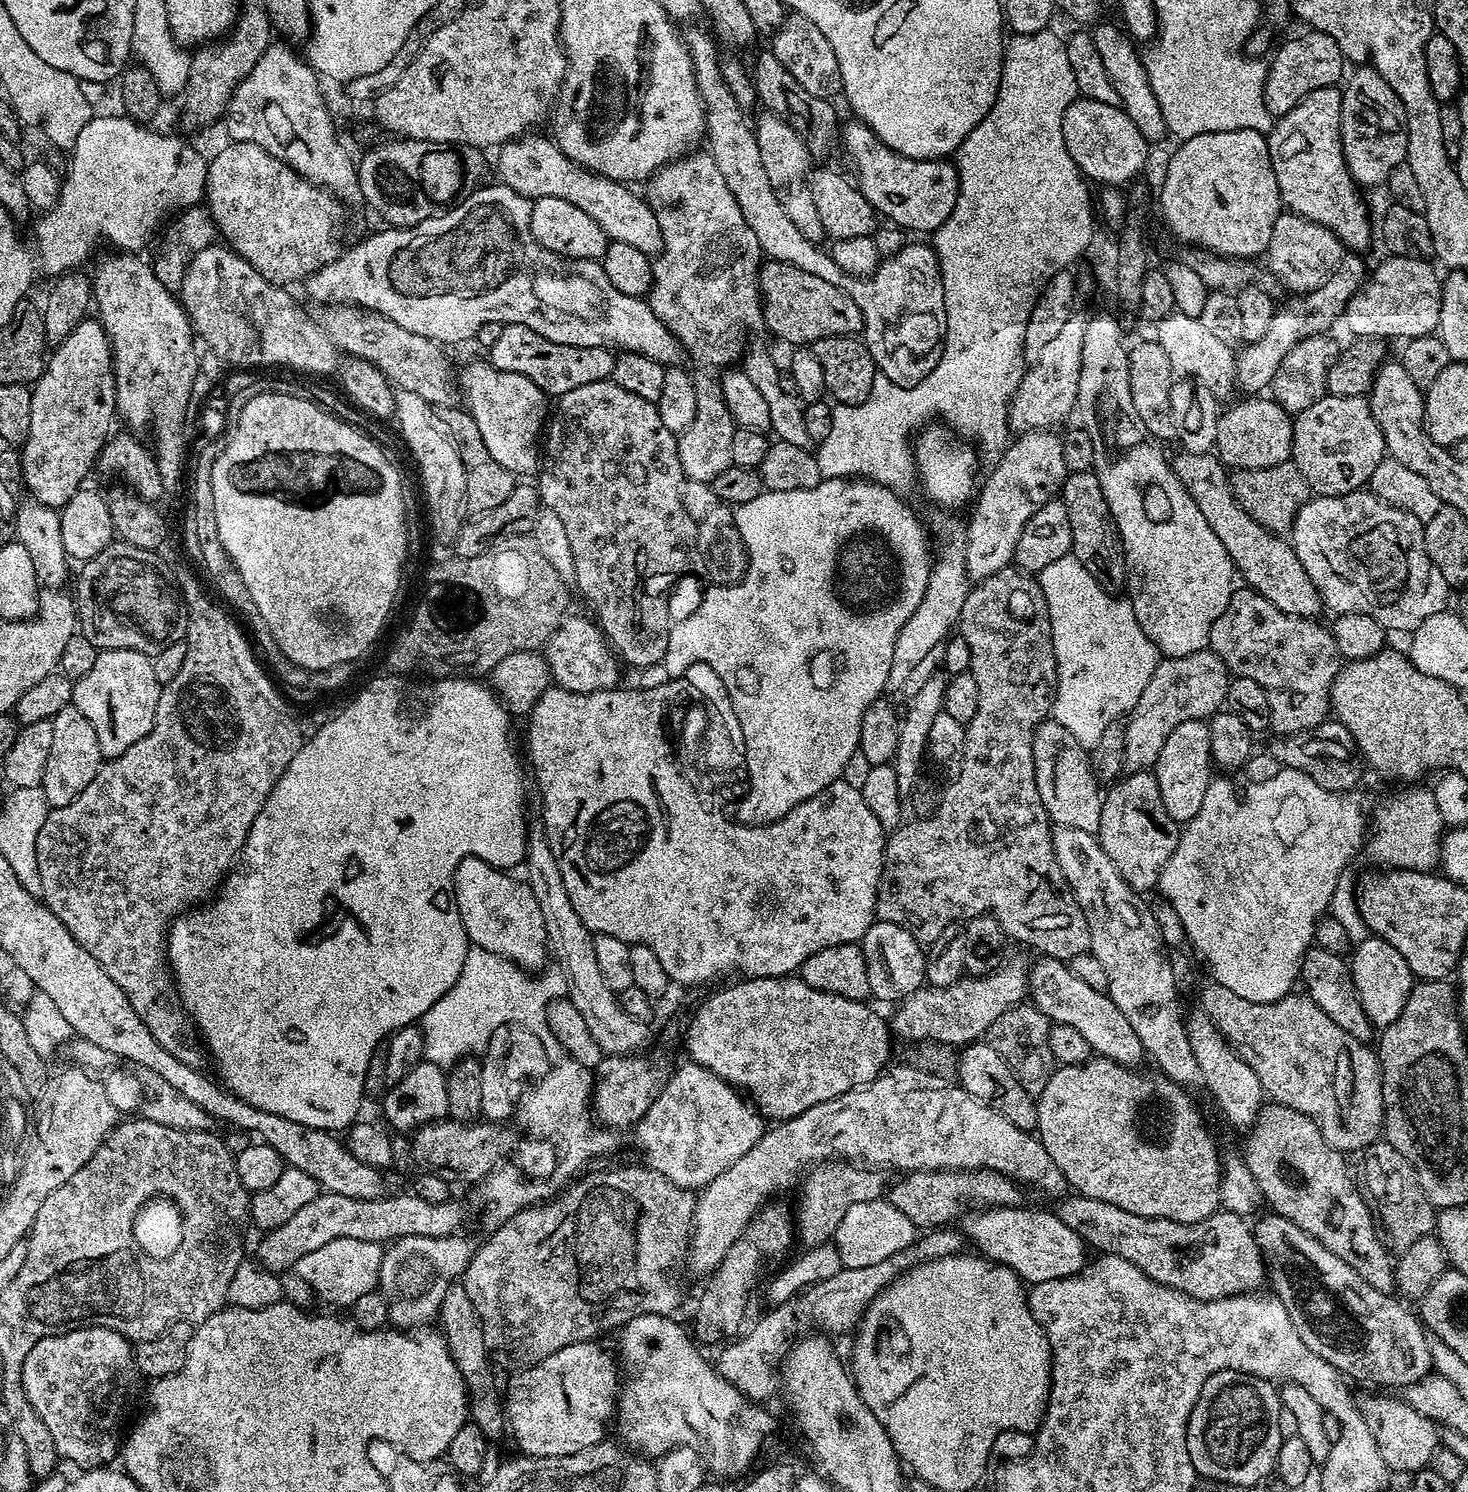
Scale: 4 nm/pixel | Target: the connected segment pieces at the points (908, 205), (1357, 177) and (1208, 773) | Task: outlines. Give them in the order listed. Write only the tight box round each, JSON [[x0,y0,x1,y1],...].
[[838,119,960,233],[1340,66,1408,185],[1154,720,1214,826]]

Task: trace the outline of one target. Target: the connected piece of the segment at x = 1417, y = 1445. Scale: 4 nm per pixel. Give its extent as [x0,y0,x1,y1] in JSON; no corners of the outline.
[1359,1394,1441,1474]

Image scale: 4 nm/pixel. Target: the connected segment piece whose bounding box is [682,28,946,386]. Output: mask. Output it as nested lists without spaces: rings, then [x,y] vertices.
[[[696,28],[688,33],[685,31],[682,39],[688,45],[696,89],[704,107],[706,151],[714,158],[722,178],[726,178],[726,186],[730,186],[730,194],[734,194],[734,202],[742,208],[750,230],[758,237],[761,253],[769,260],[786,262],[798,266],[798,270],[806,270],[806,274],[823,278],[830,286],[838,286],[854,298],[854,306],[862,312],[862,339],[876,364],[877,373],[898,386],[922,382],[922,378],[934,370],[946,334],[946,302],[935,248],[927,243],[908,242],[893,256],[881,259],[872,275],[845,276],[834,262],[831,251],[824,249],[823,252],[820,246],[803,237],[794,222],[786,218],[782,202],[774,198],[766,169],[762,167],[762,154],[758,154],[756,129],[749,121],[748,124],[744,121],[745,108],[738,106],[738,100],[726,86],[721,57],[716,57],[717,43]]]

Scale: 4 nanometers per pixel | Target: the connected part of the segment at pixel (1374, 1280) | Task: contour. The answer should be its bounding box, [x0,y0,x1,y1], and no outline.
[1242,1103,1396,1293]

